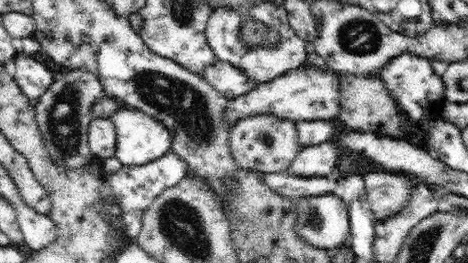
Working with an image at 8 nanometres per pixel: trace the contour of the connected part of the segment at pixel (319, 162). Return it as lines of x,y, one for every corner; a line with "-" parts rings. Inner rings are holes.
332,141
317,145
301,147
296,159
291,162
289,173
295,177
326,178
335,167
339,157
339,149

